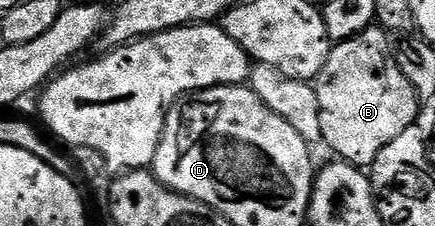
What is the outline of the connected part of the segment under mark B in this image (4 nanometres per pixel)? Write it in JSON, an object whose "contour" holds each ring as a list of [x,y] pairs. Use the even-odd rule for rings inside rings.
{"contour":[[[371,26],[365,32],[352,36],[350,40],[334,43],[329,50],[329,57],[323,70],[315,81],[319,100],[319,119],[322,127],[322,141],[330,148],[334,157],[347,164],[355,164],[358,168],[368,169],[375,158],[383,150],[383,146],[391,146],[403,130],[414,127],[417,121],[419,101],[411,82],[403,78],[403,70],[393,57],[393,40],[390,33],[380,26]]]}

